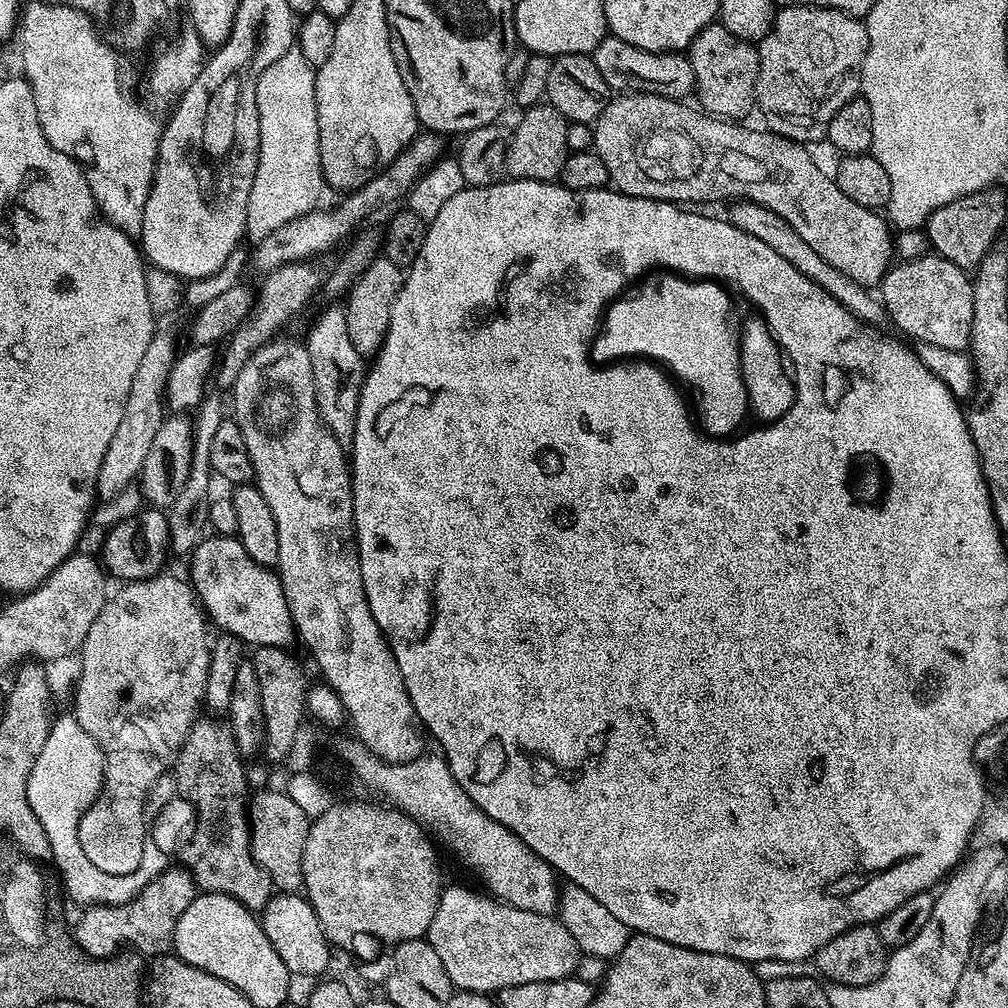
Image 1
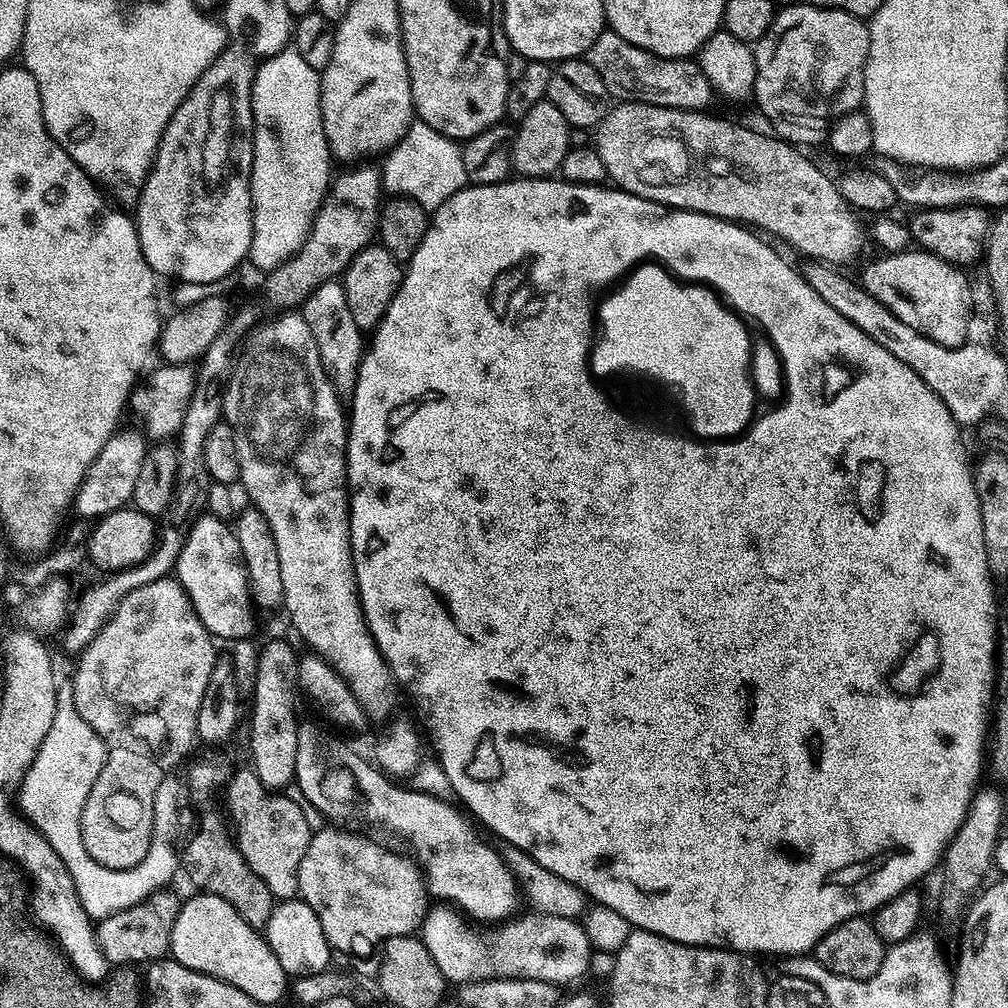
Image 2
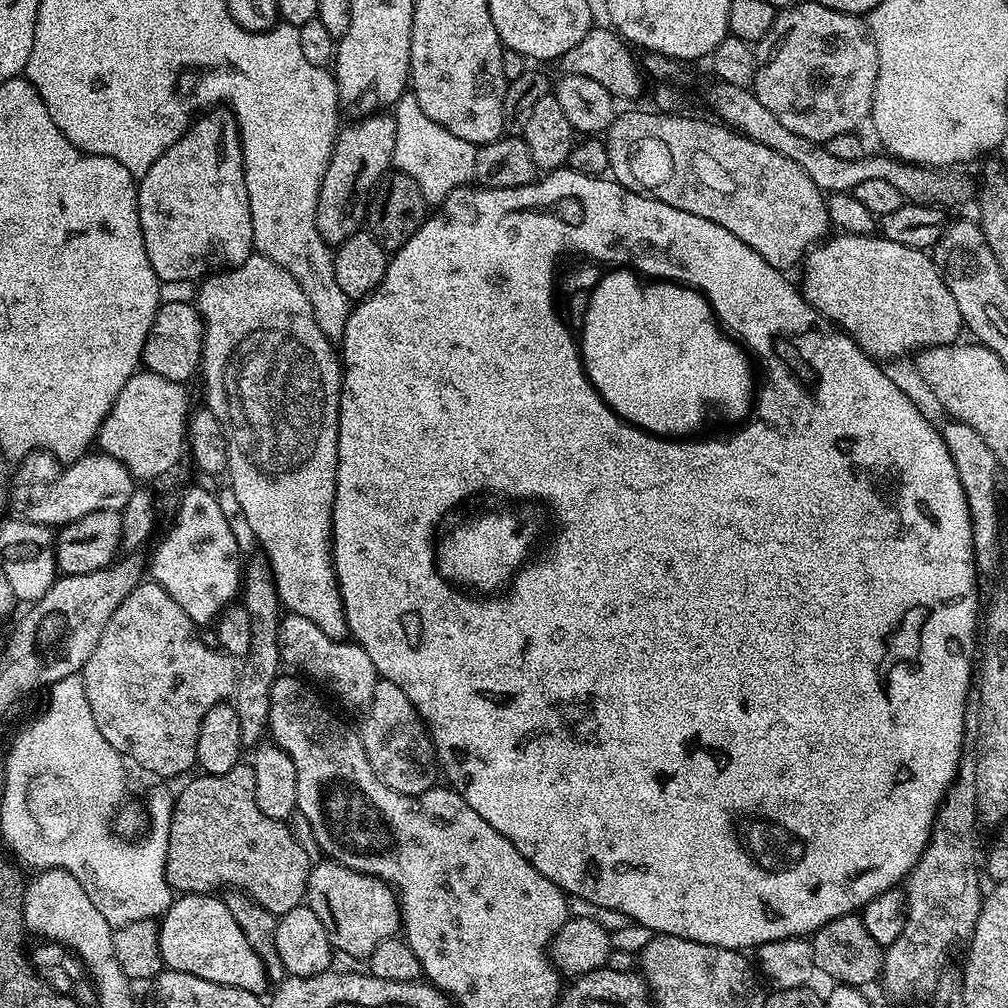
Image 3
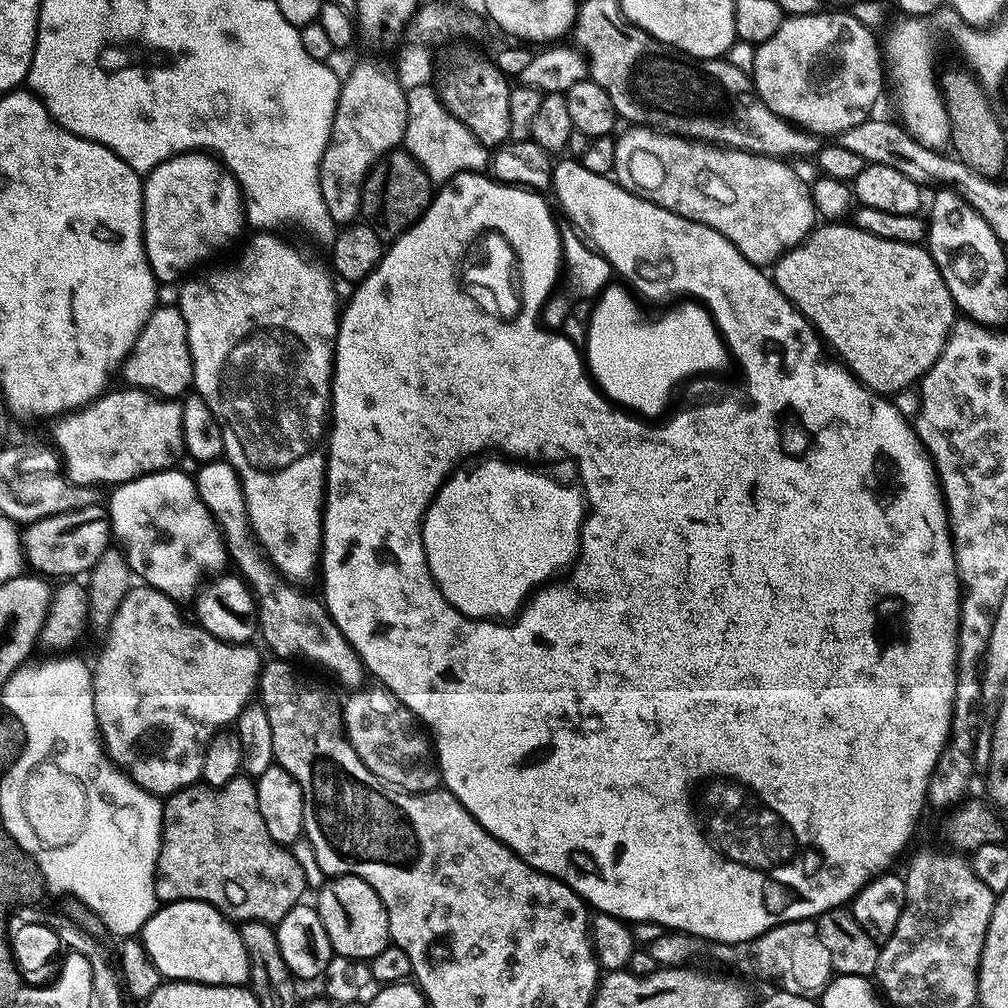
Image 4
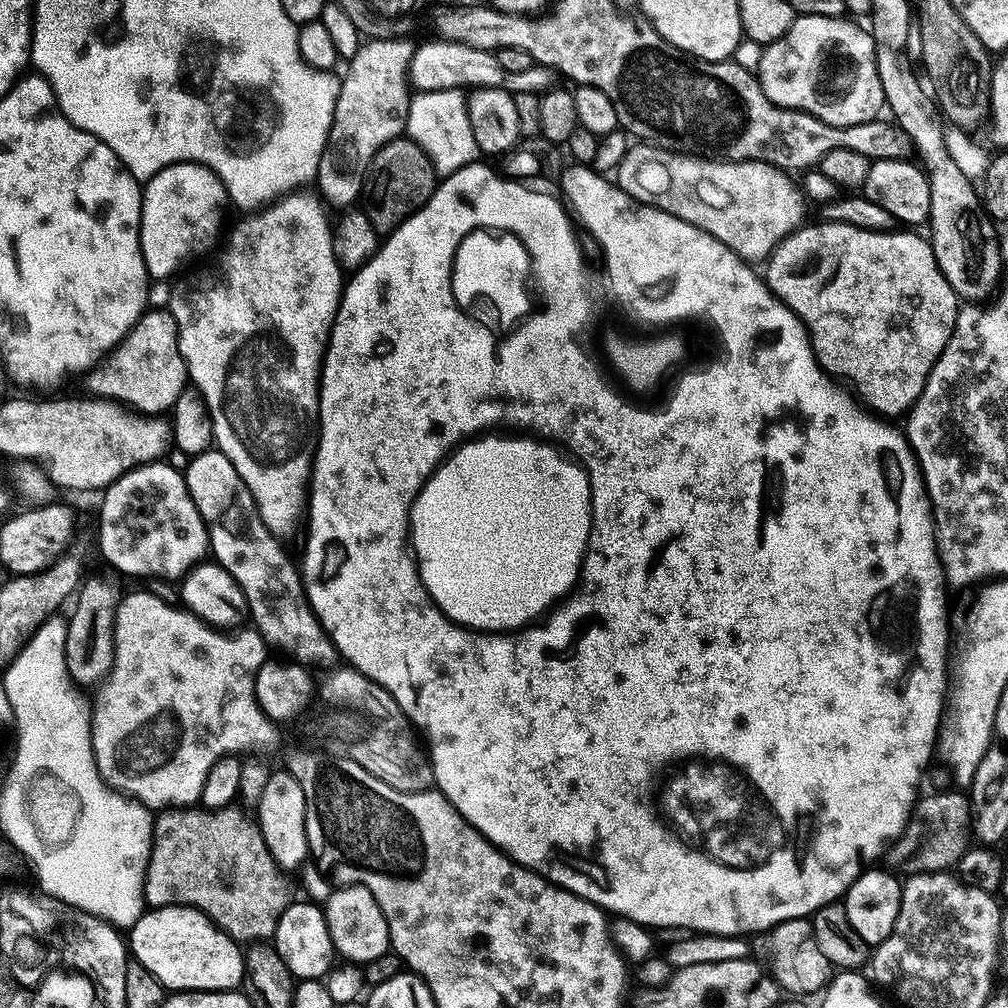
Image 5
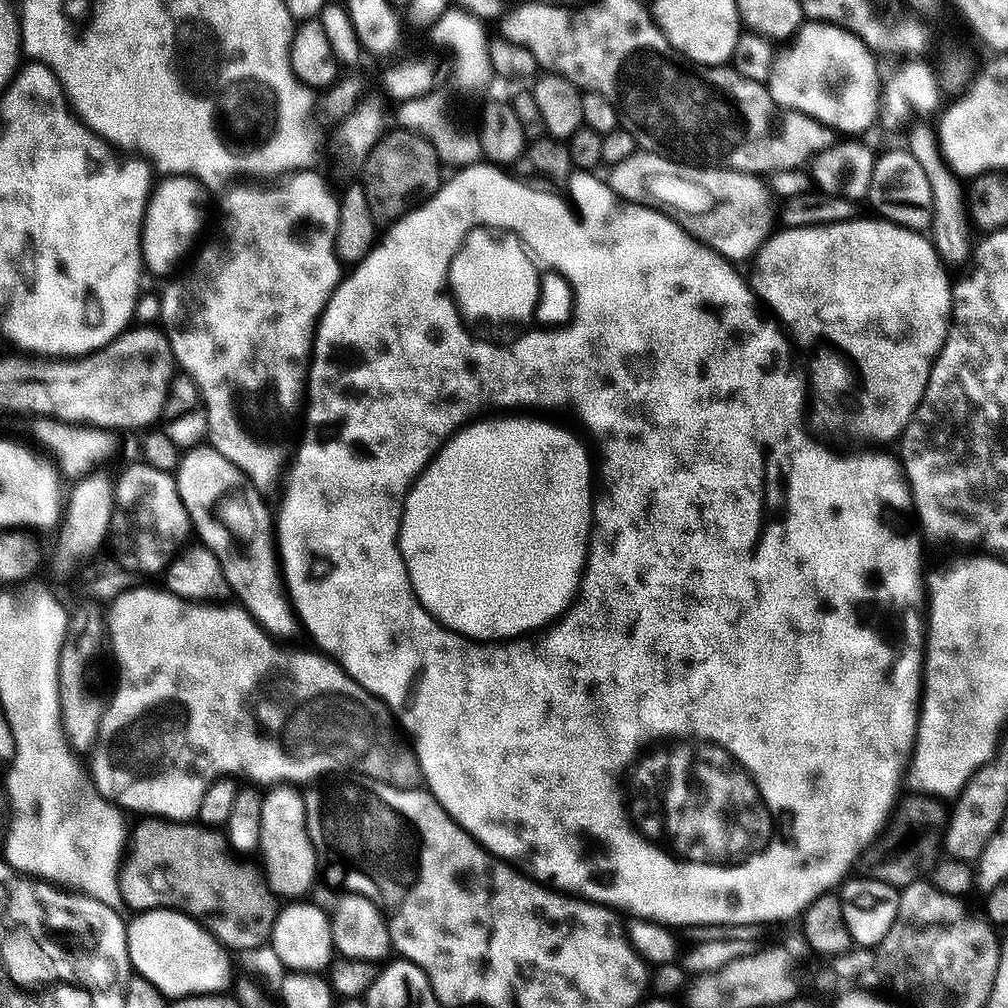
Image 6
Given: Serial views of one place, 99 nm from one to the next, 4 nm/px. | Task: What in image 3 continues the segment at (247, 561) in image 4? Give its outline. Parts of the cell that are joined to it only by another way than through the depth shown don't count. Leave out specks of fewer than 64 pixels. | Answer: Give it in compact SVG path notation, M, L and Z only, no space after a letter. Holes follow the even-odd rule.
M284 614L281 615L278 626L278 650L281 661L287 667L288 664L292 667L289 669L307 678L313 685L321 689L324 687L342 707L360 714L370 706L378 677L374 662L370 662L370 654L366 654L360 644L347 639L335 640L322 634L322 630L314 626L310 618Z

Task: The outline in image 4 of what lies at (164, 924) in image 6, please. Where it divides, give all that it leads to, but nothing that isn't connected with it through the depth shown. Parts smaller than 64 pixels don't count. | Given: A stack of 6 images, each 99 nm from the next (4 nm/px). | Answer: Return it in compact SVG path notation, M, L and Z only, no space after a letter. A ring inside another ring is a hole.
M174 900L157 907L142 929L142 943L146 954L158 966L161 977L169 980L189 980L195 984L248 984L250 966L246 946L242 946L240 929L214 906L201 900Z

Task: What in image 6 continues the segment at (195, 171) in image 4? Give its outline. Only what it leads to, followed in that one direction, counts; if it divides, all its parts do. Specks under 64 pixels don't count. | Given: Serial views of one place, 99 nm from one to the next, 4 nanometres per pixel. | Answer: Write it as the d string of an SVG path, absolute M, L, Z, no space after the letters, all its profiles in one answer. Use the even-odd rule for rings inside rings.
M164 176L153 187L144 211L144 226L140 229L142 264L156 276L167 277L172 267L193 251L192 243L204 228L205 185L192 176Z

